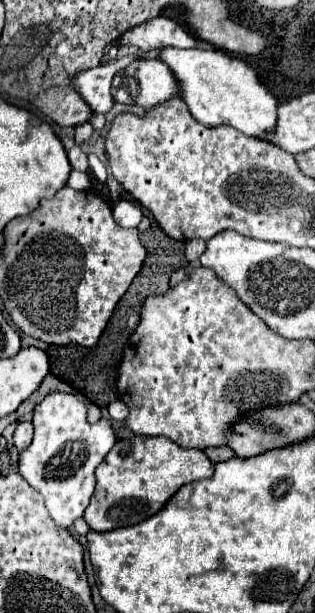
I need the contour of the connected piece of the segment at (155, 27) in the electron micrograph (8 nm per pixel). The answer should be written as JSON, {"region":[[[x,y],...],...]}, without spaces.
{"region":[[[157,16],[149,20],[147,24],[141,24],[129,34],[121,36],[123,46],[137,46],[143,54],[149,50],[161,50],[161,48],[197,48],[195,36],[191,36],[179,22],[171,18]]]}

